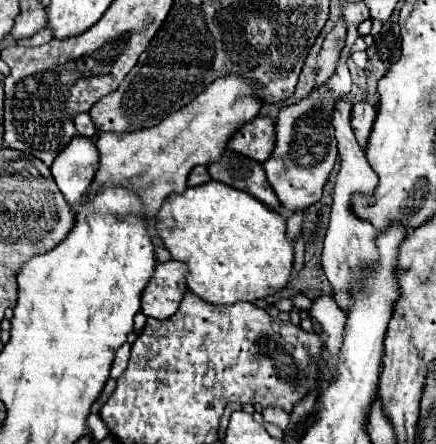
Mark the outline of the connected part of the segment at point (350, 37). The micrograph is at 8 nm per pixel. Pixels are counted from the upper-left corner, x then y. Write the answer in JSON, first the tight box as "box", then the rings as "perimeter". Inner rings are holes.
{"box":[262,26,359,210],"perimeter":[[[350,26],[347,31],[345,46],[338,58],[338,66],[334,74],[326,80],[326,84],[316,86],[306,98],[298,100],[296,104],[284,106],[278,110],[276,116],[276,146],[272,156],[262,164],[266,170],[266,178],[276,192],[282,210],[304,210],[310,204],[318,202],[322,198],[322,188],[336,164],[336,136],[332,126],[332,114],[336,100],[342,98],[342,94],[350,94],[350,72],[346,66],[346,60],[350,58],[350,49],[359,37],[358,26]],[[306,162],[306,166],[298,164]]]}

